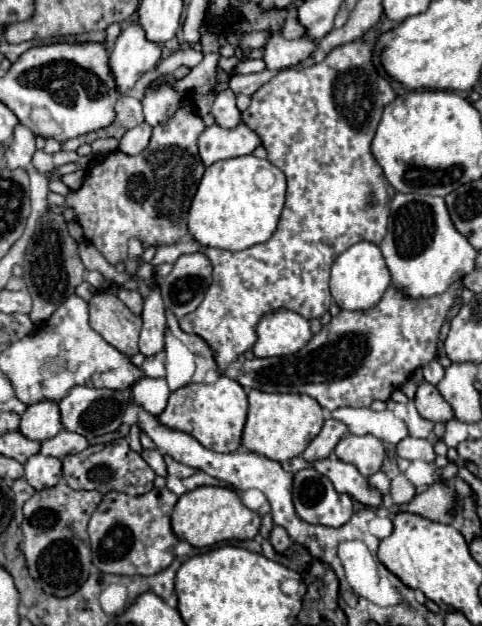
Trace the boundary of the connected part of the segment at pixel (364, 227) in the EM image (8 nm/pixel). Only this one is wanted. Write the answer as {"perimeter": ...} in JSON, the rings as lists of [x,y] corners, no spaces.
{"perimeter":[[[363,40],[335,48],[323,62],[313,64],[311,68],[281,70],[265,88],[253,94],[251,106],[243,112],[243,122],[261,136],[269,154],[267,160],[287,178],[287,202],[277,230],[267,242],[255,244],[241,252],[201,246],[197,240],[189,238],[181,244],[173,244],[173,248],[157,248],[157,256],[153,260],[153,264],[173,264],[183,252],[203,252],[209,258],[213,266],[213,284],[197,310],[179,318],[179,326],[183,332],[197,334],[209,344],[219,374],[225,374],[231,362],[251,350],[257,340],[255,328],[265,314],[285,308],[307,320],[321,318],[331,306],[329,268],[333,260],[357,242],[379,244],[383,240],[395,188],[389,184],[371,154],[371,140],[381,122],[383,108],[393,100],[395,92],[385,78],[377,76],[371,62],[371,48]]]}

